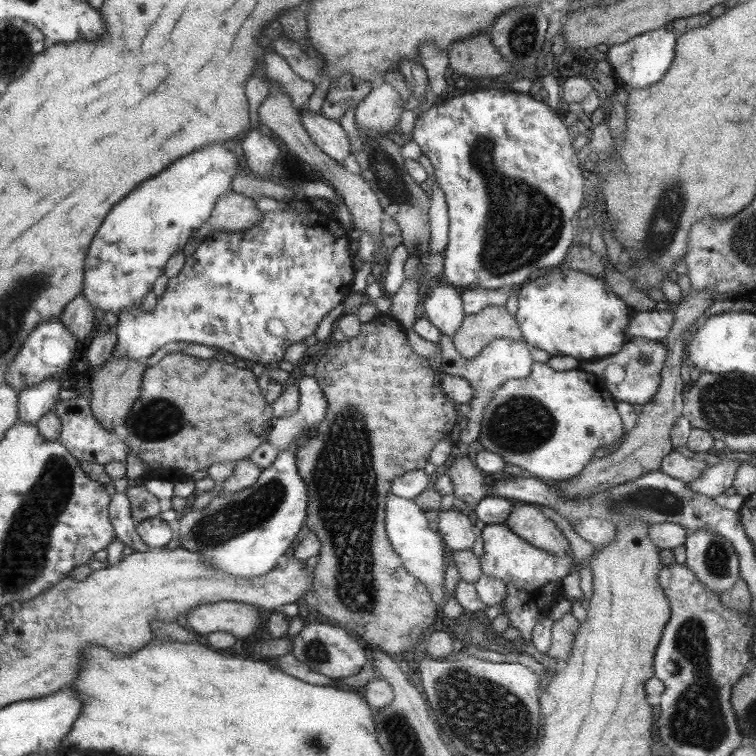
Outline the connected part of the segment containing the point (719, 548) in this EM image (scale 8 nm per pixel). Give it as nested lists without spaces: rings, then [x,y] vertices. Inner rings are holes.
[[[701,529],[693,531],[686,535],[686,541],[683,543],[685,550],[685,564],[694,572],[700,581],[717,596],[723,591],[731,590],[738,582],[739,570],[738,554],[734,550],[734,545],[725,540],[719,533],[711,529]]]

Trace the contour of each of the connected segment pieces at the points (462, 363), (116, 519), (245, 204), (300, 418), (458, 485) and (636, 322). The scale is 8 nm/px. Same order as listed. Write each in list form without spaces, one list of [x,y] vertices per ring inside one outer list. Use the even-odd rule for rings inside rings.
[[[441,336],[438,341],[438,354],[436,360],[438,369],[442,375],[455,375],[467,381],[473,394],[469,404],[469,413],[463,424],[458,428],[455,442],[469,445],[478,440],[480,432],[480,422],[485,406],[492,400],[494,391],[497,391],[507,379],[525,378],[530,375],[533,361],[523,341],[513,341],[508,339],[494,339],[486,348],[483,348],[474,359],[465,360],[455,351],[454,345],[447,336]]]
[[[115,491],[111,495],[108,512],[116,539],[124,544],[126,552],[137,553],[150,550],[135,530],[135,522],[130,515],[129,499],[126,493]]]
[[[228,190],[215,203],[213,214],[199,227],[185,245],[183,255],[187,259],[195,252],[197,245],[203,241],[204,235],[211,231],[237,232],[249,230],[259,223],[263,212],[260,212],[255,202],[239,193]]]
[[[313,376],[301,377],[298,380],[297,390],[296,412],[287,418],[270,420],[266,442],[275,446],[278,452],[291,444],[300,444],[326,416],[326,395]]]
[[[464,455],[454,459],[445,474],[451,479],[454,498],[459,498],[472,509],[485,496],[489,487],[481,471]]]
[[[649,310],[646,312],[637,312],[631,323],[627,324],[627,336],[631,339],[643,338],[662,342],[670,332],[671,323],[673,323],[674,314],[667,310]]]

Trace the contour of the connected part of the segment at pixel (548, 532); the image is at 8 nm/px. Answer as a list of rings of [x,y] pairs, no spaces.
[[[514,503],[503,523],[530,542],[534,548],[550,553],[553,557],[565,557],[571,551],[563,533],[541,511],[541,505]]]

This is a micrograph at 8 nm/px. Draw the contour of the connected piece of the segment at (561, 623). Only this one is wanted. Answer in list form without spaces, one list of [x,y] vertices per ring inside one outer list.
[[[570,612],[552,622],[550,644],[546,652],[549,658],[564,661],[569,658],[578,623]]]

